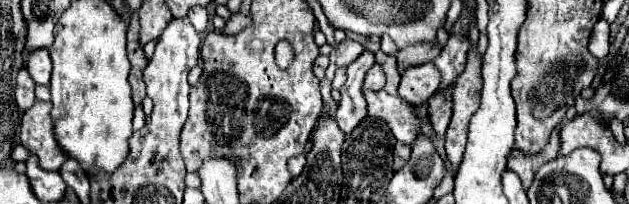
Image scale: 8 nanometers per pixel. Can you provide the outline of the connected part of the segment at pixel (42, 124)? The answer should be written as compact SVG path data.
M37 100L21 118L21 144L39 158L43 170L57 172L67 160L53 138L53 120L49 116L51 102Z

